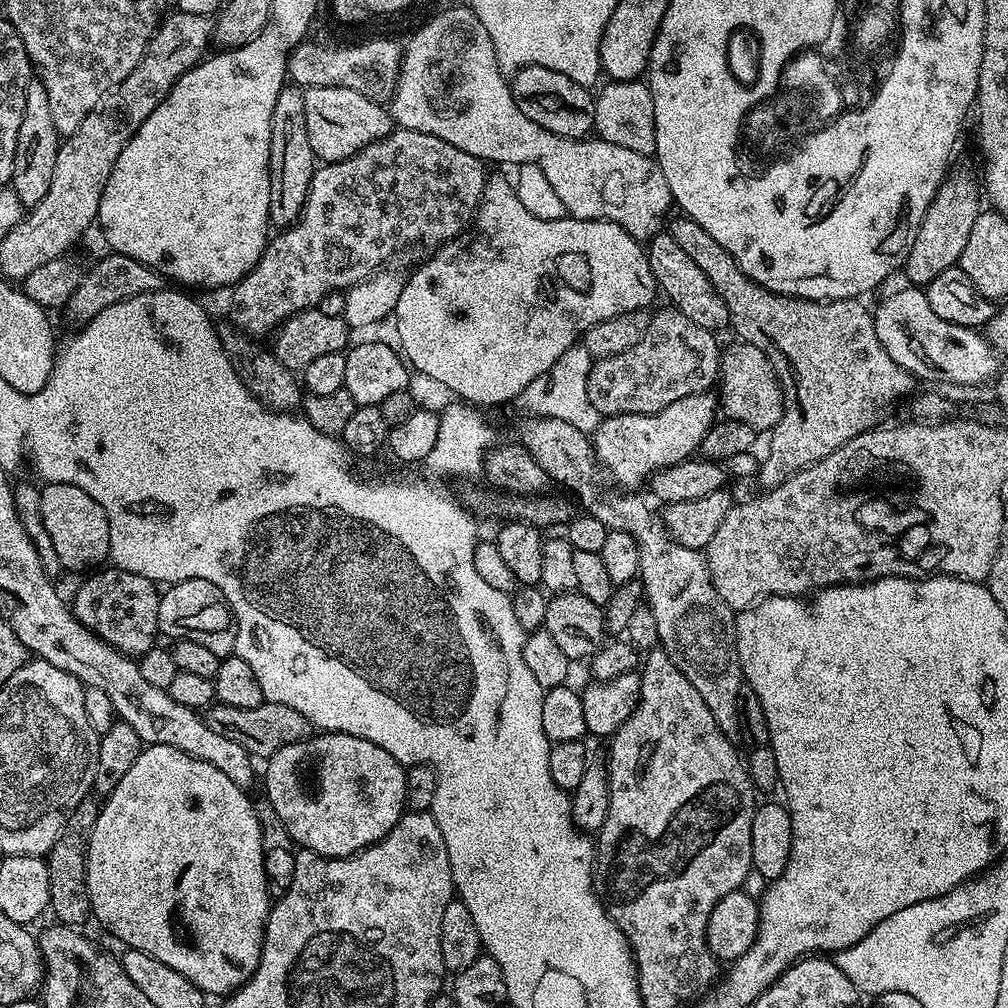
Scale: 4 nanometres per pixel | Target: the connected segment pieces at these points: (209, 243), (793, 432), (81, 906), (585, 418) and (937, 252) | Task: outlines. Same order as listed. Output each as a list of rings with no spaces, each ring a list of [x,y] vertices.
[[[229,48],[227,50],[217,51],[217,56],[204,58],[200,62],[193,66],[188,72],[182,74],[178,78],[173,89],[167,94],[165,100],[160,106],[146,120],[139,126],[137,132],[126,143],[125,149],[122,150],[122,154],[119,154],[118,160],[114,163],[114,168],[110,173],[109,181],[106,182],[105,189],[102,190],[100,211],[98,215],[98,227],[104,231],[104,236],[108,239],[109,249],[112,252],[120,252],[123,256],[129,256],[134,258],[138,262],[142,262],[146,266],[150,266],[155,272],[160,273],[164,277],[165,281],[172,282],[177,280],[177,285],[183,286],[188,290],[196,290],[192,288],[225,288],[225,290],[231,289],[233,286],[239,284],[240,279],[246,275],[250,270],[254,270],[254,266],[262,258],[264,253],[264,247],[268,245],[270,239],[270,221],[268,215],[270,214],[270,138],[272,137],[272,119],[274,118],[274,102],[278,102],[278,94],[286,86],[286,81],[280,77],[280,60],[278,58],[272,58],[270,52],[244,52],[241,48]]]
[[[673,215],[666,231],[674,238],[674,242],[678,242],[678,246],[682,246],[684,253],[690,254],[690,259],[702,269],[702,274],[710,278],[710,286],[714,286],[714,290],[726,304],[731,331],[736,331],[743,343],[758,346],[758,350],[766,354],[779,380],[786,381],[782,388],[782,416],[770,430],[772,441],[768,444],[768,453],[765,456],[763,454],[759,461],[759,471],[754,477],[755,483],[761,484],[761,489],[777,488],[793,472],[801,472],[803,468],[834,454],[834,450],[838,450],[858,434],[871,432],[899,400],[907,401],[913,395],[914,378],[906,369],[898,366],[898,362],[894,362],[890,354],[886,354],[886,350],[878,342],[873,313],[869,309],[867,312],[860,305],[863,303],[859,299],[800,300],[797,296],[779,295],[763,288],[761,284],[755,284],[740,269],[736,259],[722,250],[722,246],[718,246],[718,242],[714,242],[714,238],[710,238],[710,234],[706,234],[706,230],[702,230],[702,226],[698,226],[698,222],[688,216]]]
[[[90,794],[86,798],[82,798],[82,802],[78,802],[78,806],[74,806],[66,826],[60,832],[58,842],[54,842],[54,846],[49,850],[46,857],[48,877],[50,878],[48,907],[51,915],[56,915],[55,919],[65,926],[84,926],[80,924],[86,923],[92,916],[92,903],[90,902],[90,890],[88,889],[88,843],[90,842],[90,834],[94,830],[94,822],[98,822],[101,807],[101,801],[95,795]]]
[[[578,342],[574,346],[570,346],[554,362],[554,366],[550,366],[550,370],[546,370],[546,374],[538,374],[538,378],[534,378],[534,382],[530,382],[530,386],[526,386],[526,390],[522,390],[518,404],[528,411],[529,417],[562,418],[566,422],[578,426],[578,430],[589,434],[595,433],[602,417],[598,410],[594,410],[594,405],[590,402],[590,394],[586,394],[586,382],[593,363],[594,358],[586,350],[584,343]]]
[[[949,171],[918,226],[910,254],[904,259],[902,272],[908,275],[909,285],[927,286],[931,280],[938,278],[938,274],[942,274],[942,270],[950,270],[959,265],[962,250],[970,238],[970,229],[982,211],[980,200],[982,204],[977,177],[975,180],[968,172]]]

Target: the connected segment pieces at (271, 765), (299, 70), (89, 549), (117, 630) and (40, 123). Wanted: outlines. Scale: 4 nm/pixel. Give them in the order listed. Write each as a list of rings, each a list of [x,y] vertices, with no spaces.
[[[321,732],[306,739],[282,746],[273,756],[267,757],[268,769],[263,769],[262,784],[266,799],[274,806],[278,818],[288,831],[289,840],[301,849],[320,856],[339,858],[354,856],[357,852],[377,844],[396,825],[406,811],[406,771],[382,746],[374,746],[366,738],[345,732]]]
[[[308,38],[289,54],[288,74],[293,85],[305,90],[334,86],[346,90],[358,90],[358,94],[362,94],[366,98],[383,101],[396,91],[396,83],[400,77],[401,59],[401,45],[396,45],[392,40],[364,40],[361,44],[344,44],[339,48],[336,44],[315,44],[312,38]]]
[[[45,483],[41,487],[40,497],[42,518],[63,569],[91,569],[101,565],[109,557],[109,519],[101,504],[95,502],[90,494],[69,483]]]
[[[115,566],[101,567],[92,574],[89,580],[81,582],[76,597],[71,597],[70,600],[72,613],[76,615],[78,622],[82,622],[82,626],[86,626],[110,646],[133,658],[157,647],[160,631],[158,606],[161,598],[157,581],[142,574],[130,574],[130,570]]]
[[[33,82],[26,90],[26,110],[22,114],[22,126],[18,129],[18,150],[14,154],[10,185],[24,203],[25,209],[29,210],[38,202],[42,202],[49,190],[61,143],[62,137],[54,126],[54,118],[50,115],[50,94],[46,94],[43,84]]]

